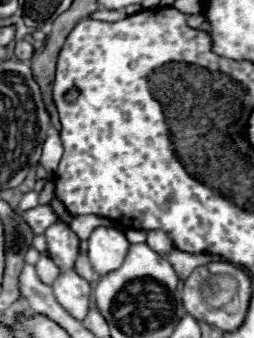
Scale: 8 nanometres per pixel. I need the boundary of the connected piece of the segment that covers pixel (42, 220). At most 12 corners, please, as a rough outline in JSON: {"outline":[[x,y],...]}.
{"outline":[[37,205],[23,217],[35,235],[59,221],[51,205]]}

